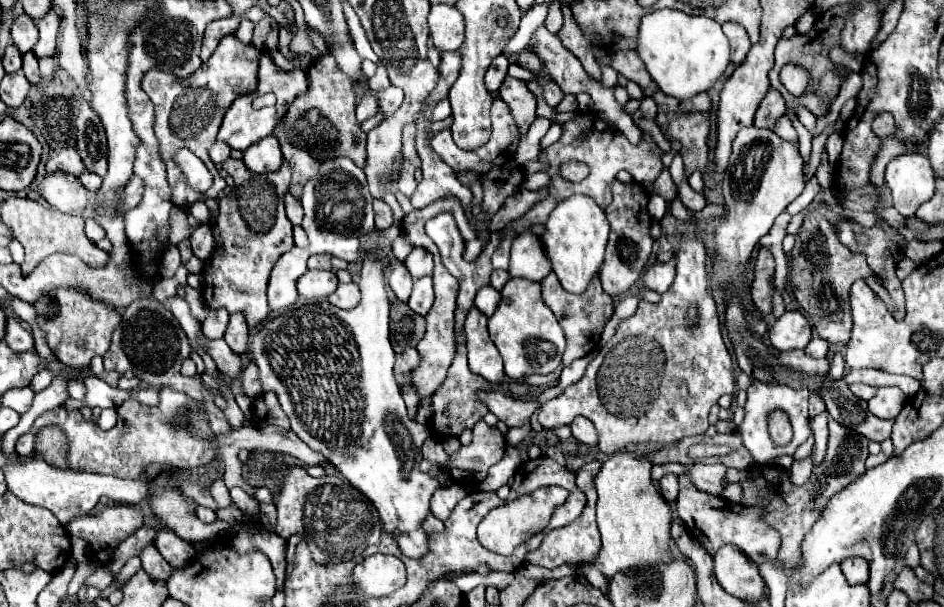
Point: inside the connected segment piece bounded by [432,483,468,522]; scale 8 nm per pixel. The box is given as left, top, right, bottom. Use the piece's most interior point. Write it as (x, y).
(444, 500)

